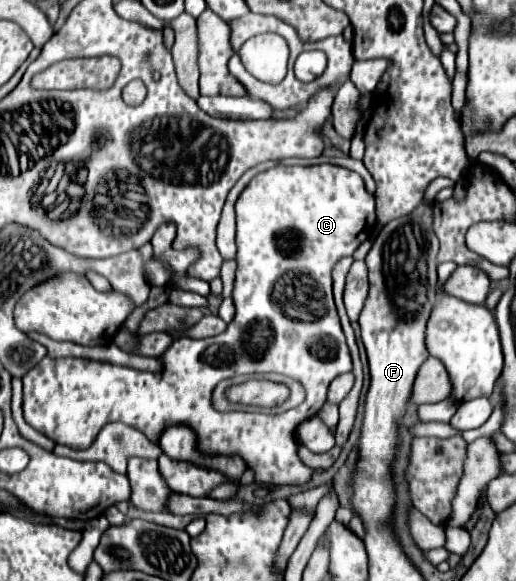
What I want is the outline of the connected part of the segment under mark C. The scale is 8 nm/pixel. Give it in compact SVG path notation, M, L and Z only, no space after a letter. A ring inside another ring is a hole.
M327 163L311 167L277 165L251 179L251 183L235 203L235 213L237 277L233 287L233 301L237 313L227 325L225 333L209 339L175 339L169 351L163 353L161 375L75 357L43 357L41 363L23 377L23 411L25 421L31 427L41 431L55 443L83 449L93 443L99 429L109 421L123 421L145 433L155 443L165 427L185 423L195 429L201 451L241 455L247 461L247 467L255 471L255 481L269 485L303 485L309 481L313 471L299 463L298 445L294 438L295 427L319 411L319 407L327 399L331 381L337 375L351 371L351 355L331 293L331 269L339 259L351 257L355 249L369 237L369 231L375 225L375 199L365 189L363 179L349 169ZM251 373L287 375L303 385L307 397L297 409L289 409L279 415L217 411L213 407L213 389L217 387L217 383L235 375Z

